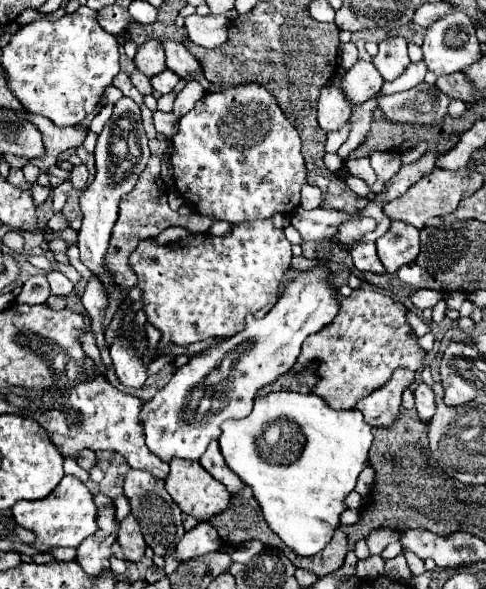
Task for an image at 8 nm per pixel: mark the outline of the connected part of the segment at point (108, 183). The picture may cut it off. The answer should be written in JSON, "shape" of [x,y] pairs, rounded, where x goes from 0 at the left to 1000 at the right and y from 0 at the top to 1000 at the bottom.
{"shape":[[[251,165],[235,178],[235,192],[230,192],[226,205],[214,212],[214,222],[202,229],[202,243],[193,253],[193,270],[198,270],[193,307],[165,331],[165,358],[173,365],[169,389],[160,396],[165,440],[214,480],[214,487],[222,494],[243,491],[210,450],[218,419],[226,409],[226,396],[230,396],[230,385],[243,368],[243,345],[247,345],[251,331],[259,331],[276,321],[288,294],[296,290],[296,284],[305,277],[305,267],[309,267],[309,253],[305,253],[305,233],[292,216],[288,185],[272,168]]]}

